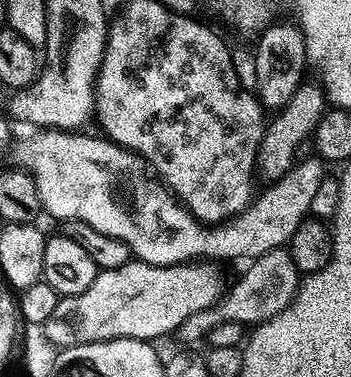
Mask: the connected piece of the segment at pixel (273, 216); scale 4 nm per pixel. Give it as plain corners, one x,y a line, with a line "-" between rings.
42,129
34,133
30,143
22,143
18,147
17,166
25,169
32,176
40,193
43,212
59,221
67,219
84,221
84,225
92,225
92,229
108,237
116,237
116,241
124,241
124,245
130,247
131,256
135,260
161,267
171,267
177,263
194,260
253,261
262,255
267,255
269,251
285,248
289,244
292,233
296,233
296,229
300,229
300,225
311,214
312,197
315,196
315,190
319,188
324,174
323,160
317,157
299,158
294,166
288,169
288,173
284,173
284,177
280,177
275,183
263,186
241,213
233,215
231,219
225,219
222,223
208,224
199,222
197,216
190,212
178,196
158,178
150,164
135,151
129,151
127,147
113,143
105,137
97,139
94,135
78,134
82,133
77,130

